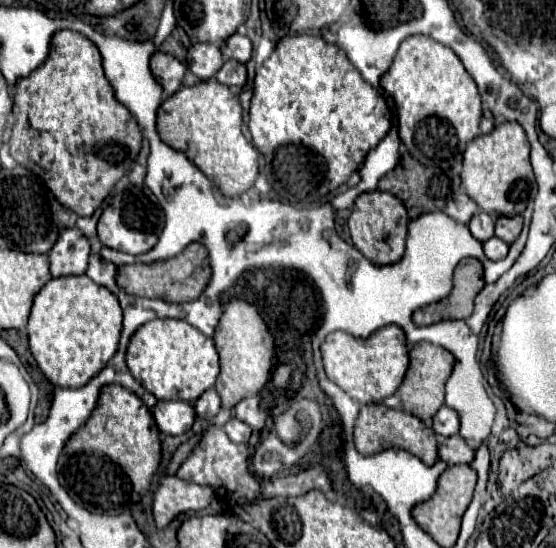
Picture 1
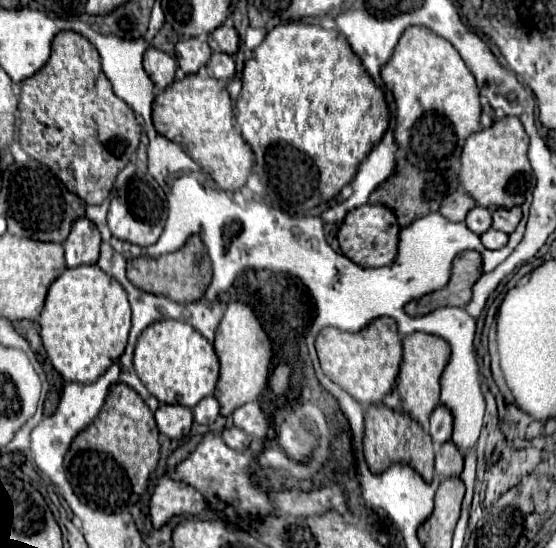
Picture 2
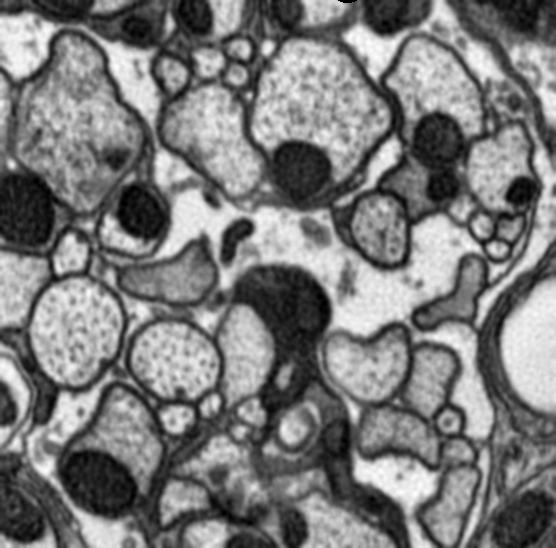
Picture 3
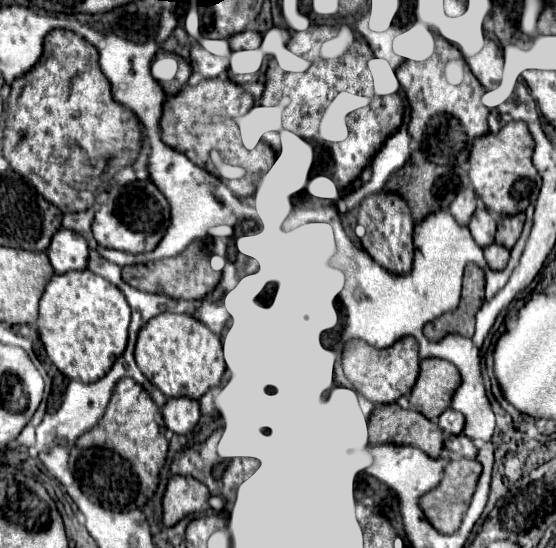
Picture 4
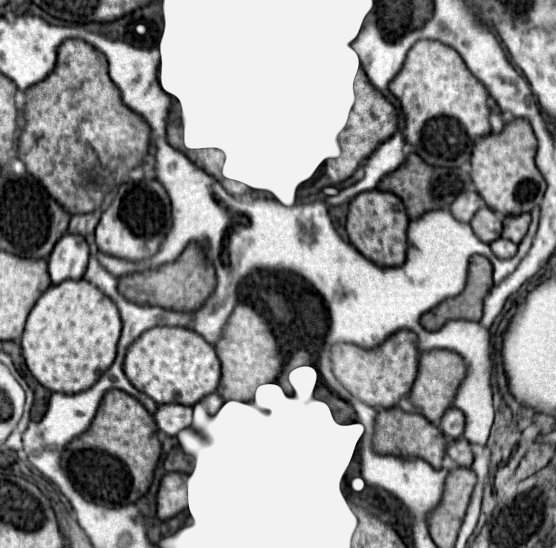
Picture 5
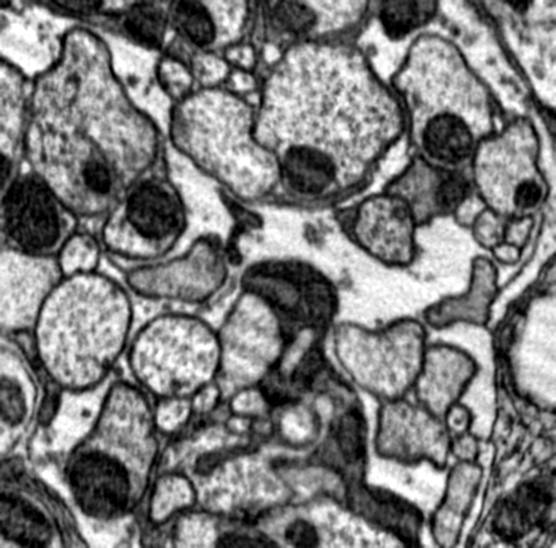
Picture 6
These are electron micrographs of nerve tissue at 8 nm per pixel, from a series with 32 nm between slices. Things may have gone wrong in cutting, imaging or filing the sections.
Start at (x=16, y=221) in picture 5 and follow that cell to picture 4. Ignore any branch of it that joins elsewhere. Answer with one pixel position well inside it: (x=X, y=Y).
(x=17, y=216)

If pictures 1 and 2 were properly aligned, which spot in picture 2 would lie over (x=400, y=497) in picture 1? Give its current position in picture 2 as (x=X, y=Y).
(x=405, y=517)

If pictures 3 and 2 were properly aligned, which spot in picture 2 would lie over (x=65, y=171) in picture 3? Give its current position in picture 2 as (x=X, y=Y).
(x=74, y=163)

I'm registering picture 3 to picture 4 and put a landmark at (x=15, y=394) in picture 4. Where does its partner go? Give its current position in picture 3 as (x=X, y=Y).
(x=2, y=403)

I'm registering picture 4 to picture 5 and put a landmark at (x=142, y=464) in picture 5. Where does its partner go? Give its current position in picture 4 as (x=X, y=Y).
(x=150, y=467)

